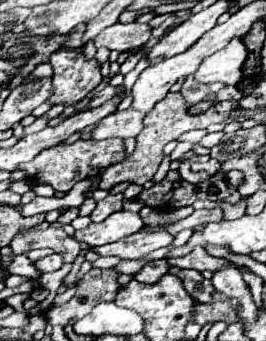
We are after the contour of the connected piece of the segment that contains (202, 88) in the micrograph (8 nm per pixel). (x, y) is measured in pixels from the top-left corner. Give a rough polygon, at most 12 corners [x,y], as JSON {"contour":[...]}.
{"contour":[[189,75],[181,95],[189,105],[221,91],[221,83],[201,85]]}

